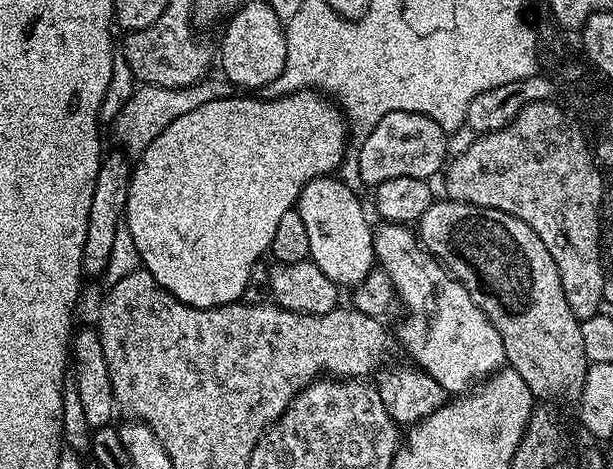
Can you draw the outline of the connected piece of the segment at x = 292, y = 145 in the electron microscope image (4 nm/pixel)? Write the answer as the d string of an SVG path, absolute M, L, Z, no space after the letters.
M303 89L300 93L285 93L276 96L275 101L258 101L255 95L224 95L215 101L197 107L197 111L189 111L189 115L181 115L169 123L145 147L145 151L134 162L131 171L131 182L127 188L127 212L125 224L129 227L129 235L133 235L133 243L137 243L137 251L142 268L149 270L153 279L165 291L169 291L181 303L208 309L218 305L229 305L238 302L243 296L245 287L251 279L251 269L260 264L262 253L266 254L273 243L273 231L277 231L277 222L285 211L296 208L305 183L315 177L326 177L334 174L345 160L348 152L349 129L345 124L345 114L334 101L314 89Z

